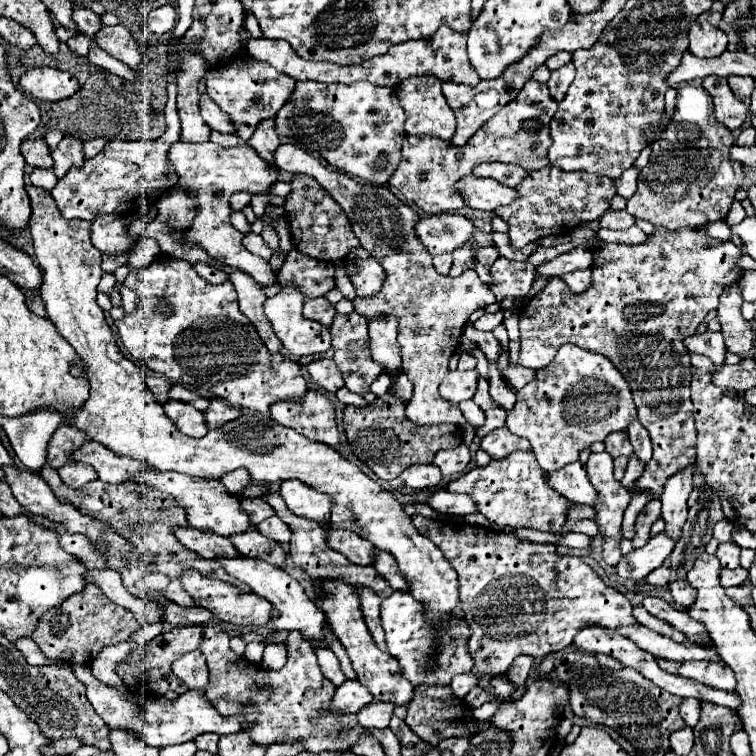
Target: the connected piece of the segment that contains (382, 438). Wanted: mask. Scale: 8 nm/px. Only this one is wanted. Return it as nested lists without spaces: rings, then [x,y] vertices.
[[[387,393],[365,407],[347,405],[343,411],[343,427],[351,451],[383,481],[395,479],[409,465],[433,463],[437,451],[455,449],[463,443],[459,425],[413,425],[413,421],[405,417],[405,401],[393,393]]]

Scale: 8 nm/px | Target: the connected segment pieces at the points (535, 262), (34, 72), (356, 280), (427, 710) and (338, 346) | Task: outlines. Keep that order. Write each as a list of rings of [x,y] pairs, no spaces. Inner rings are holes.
[[[565,243],[565,245],[553,248],[539,247],[523,263],[499,257],[493,263],[493,267],[491,267],[491,275],[495,279],[495,283],[491,285],[491,291],[495,293],[497,303],[501,303],[503,297],[525,297],[529,293],[529,289],[531,289],[531,283],[533,283],[533,277],[537,273],[537,267],[541,263],[551,261],[557,255],[569,251],[571,247],[573,247],[571,243]]]
[[[35,67],[21,77],[21,89],[41,101],[61,101],[75,95],[81,85],[71,73],[53,67]]]
[[[361,245],[347,253],[347,257],[343,259],[343,265],[359,297],[373,295],[377,293],[377,289],[381,289],[385,281],[385,271]]]
[[[417,687],[415,697],[407,707],[405,725],[425,743],[437,745],[441,739],[447,737],[465,737],[471,739],[477,733],[475,719],[471,715],[469,705],[449,705],[451,689],[449,687]]]
[[[349,313],[349,315],[335,315],[333,325],[329,327],[331,337],[333,337],[333,351],[335,351],[335,363],[343,373],[345,379],[345,387],[353,393],[365,395],[369,391],[369,385],[383,373],[387,373],[387,369],[379,363],[373,361],[371,353],[369,353],[369,337],[367,337],[367,319],[361,317],[359,313]]]

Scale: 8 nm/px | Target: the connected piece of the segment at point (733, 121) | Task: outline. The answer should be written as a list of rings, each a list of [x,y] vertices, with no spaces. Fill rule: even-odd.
[[[707,77],[703,81],[703,89],[713,99],[715,119],[719,123],[723,123],[731,131],[741,129],[743,123],[745,123],[745,119],[747,119],[747,107],[729,89],[727,79],[723,79],[723,77]]]

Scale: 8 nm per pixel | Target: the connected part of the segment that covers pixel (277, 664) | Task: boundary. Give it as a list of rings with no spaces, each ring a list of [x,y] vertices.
[[[267,645],[263,651],[260,666],[268,670],[280,670],[287,661],[287,649],[285,645]]]

